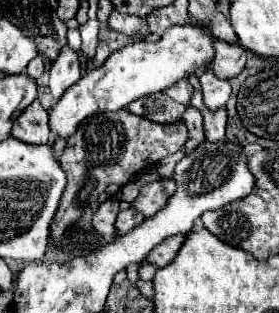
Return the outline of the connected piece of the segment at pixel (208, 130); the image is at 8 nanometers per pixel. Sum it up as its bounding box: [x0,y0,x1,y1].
[191,76,227,142]

